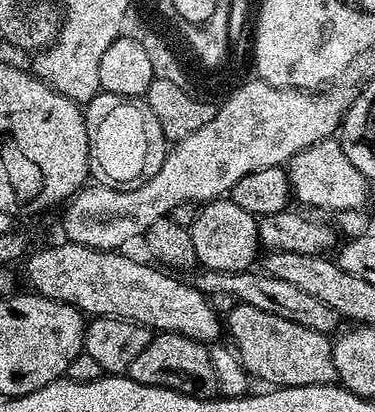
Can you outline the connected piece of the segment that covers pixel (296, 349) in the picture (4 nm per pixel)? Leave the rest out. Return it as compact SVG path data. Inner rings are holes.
M234 302L227 312L227 335L249 376L262 379L265 385L298 387L337 379L333 339L315 329L307 329L307 325L297 325L295 321L287 321L287 317L275 317L275 313L255 309L255 305Z

